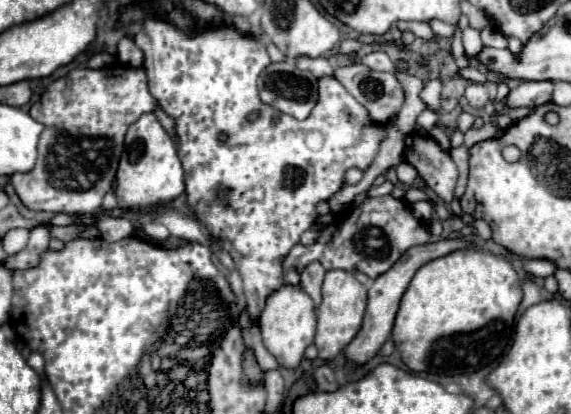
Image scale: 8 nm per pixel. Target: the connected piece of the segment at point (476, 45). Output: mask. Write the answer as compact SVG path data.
M467 27L463 31L463 45L465 45L465 51L469 55L477 55L477 51L481 51L481 47L485 47L481 43L481 37L479 37L479 31L473 29L473 27Z

